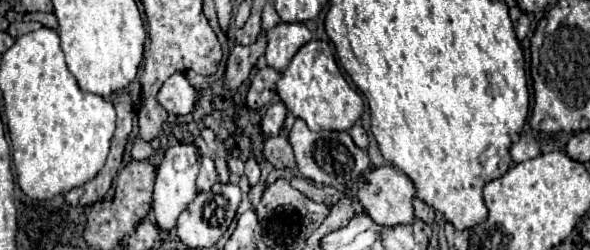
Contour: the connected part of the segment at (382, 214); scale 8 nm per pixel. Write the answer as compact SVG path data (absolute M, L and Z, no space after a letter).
M376 167L372 171L366 171L358 179L358 199L364 207L364 211L384 227L396 227L396 225L408 225L414 219L412 199L416 195L414 183L396 167Z

